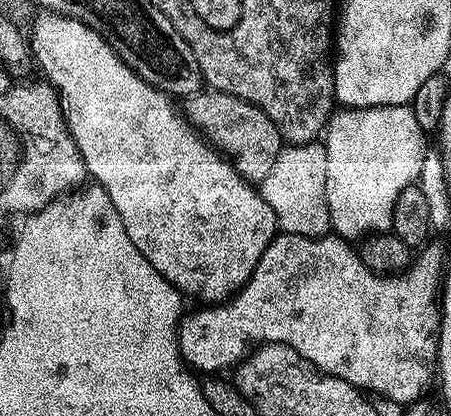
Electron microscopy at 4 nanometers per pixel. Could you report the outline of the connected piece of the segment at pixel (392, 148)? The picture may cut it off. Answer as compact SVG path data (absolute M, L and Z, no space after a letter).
M410 104L371 105L368 109L340 108L332 112L325 130L330 228L344 239L362 239L390 230L393 203L405 187L416 184L428 156L425 134Z

